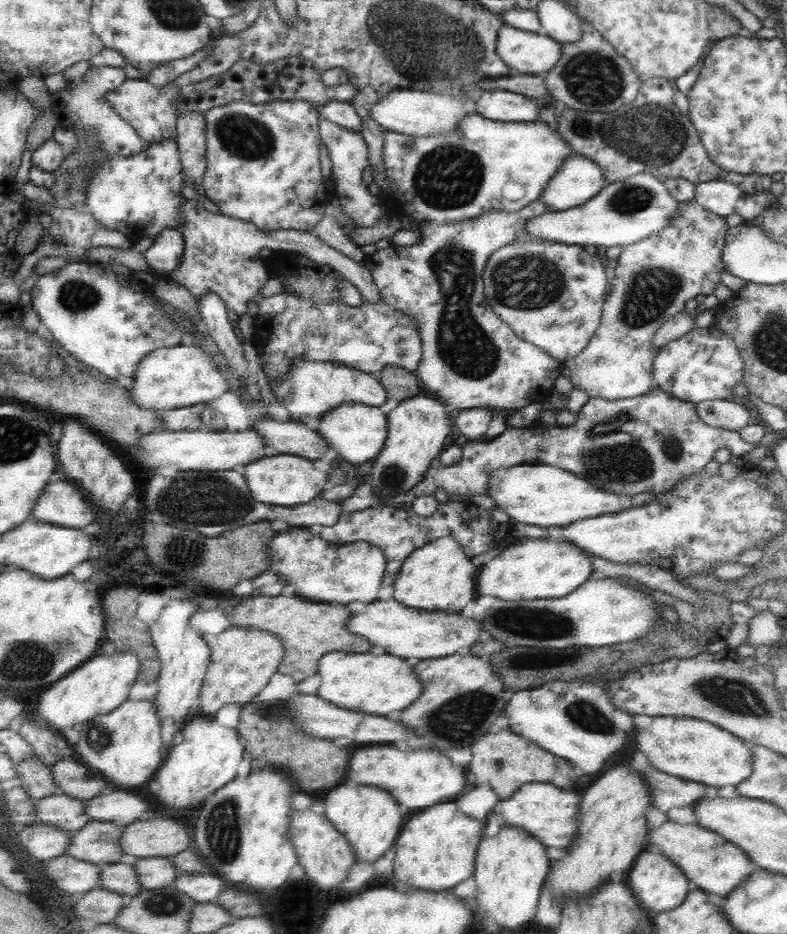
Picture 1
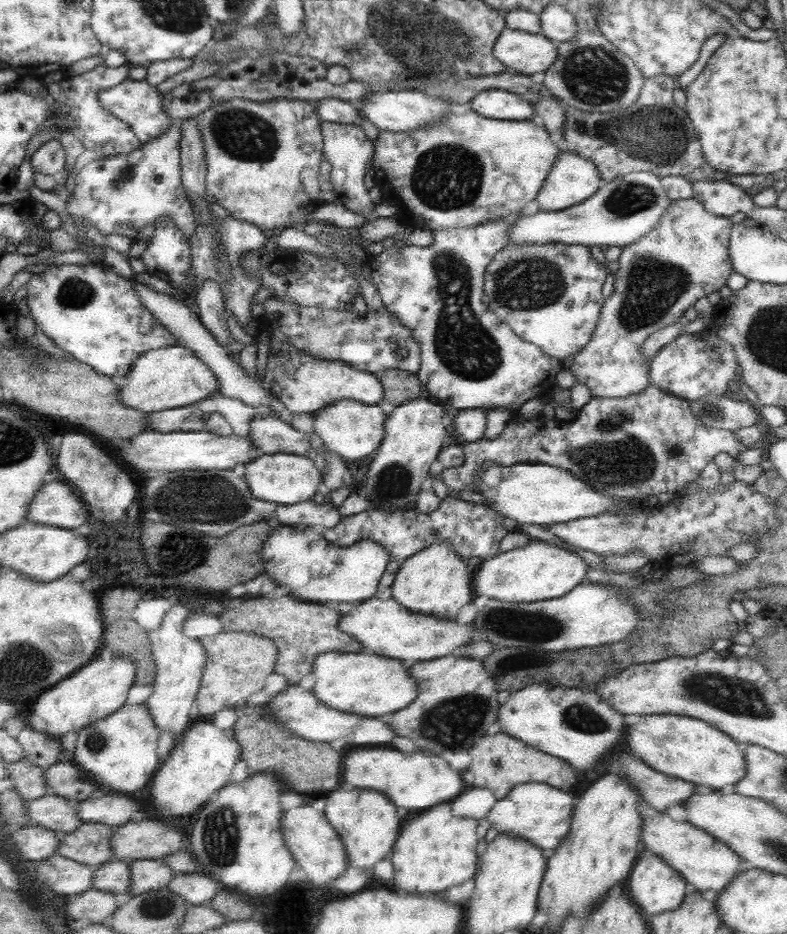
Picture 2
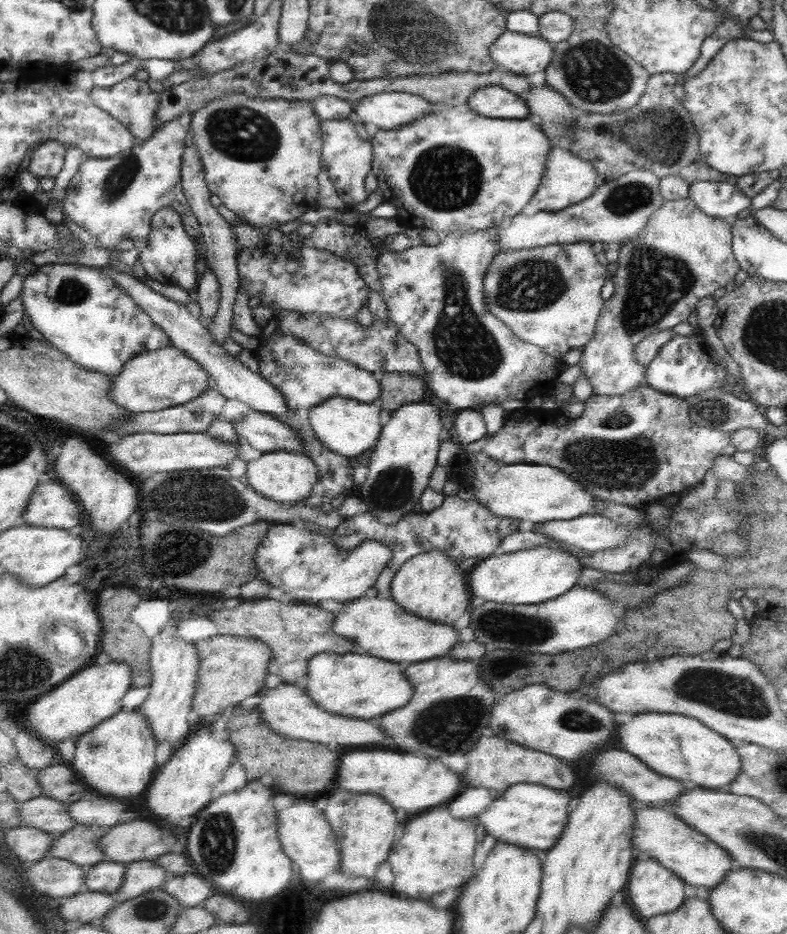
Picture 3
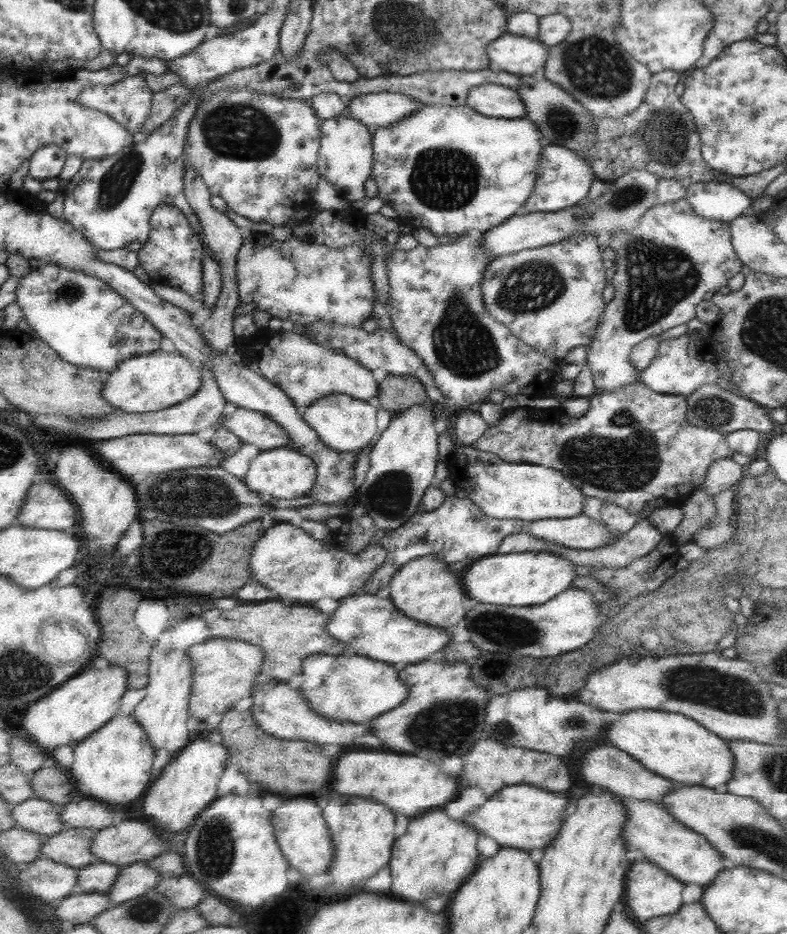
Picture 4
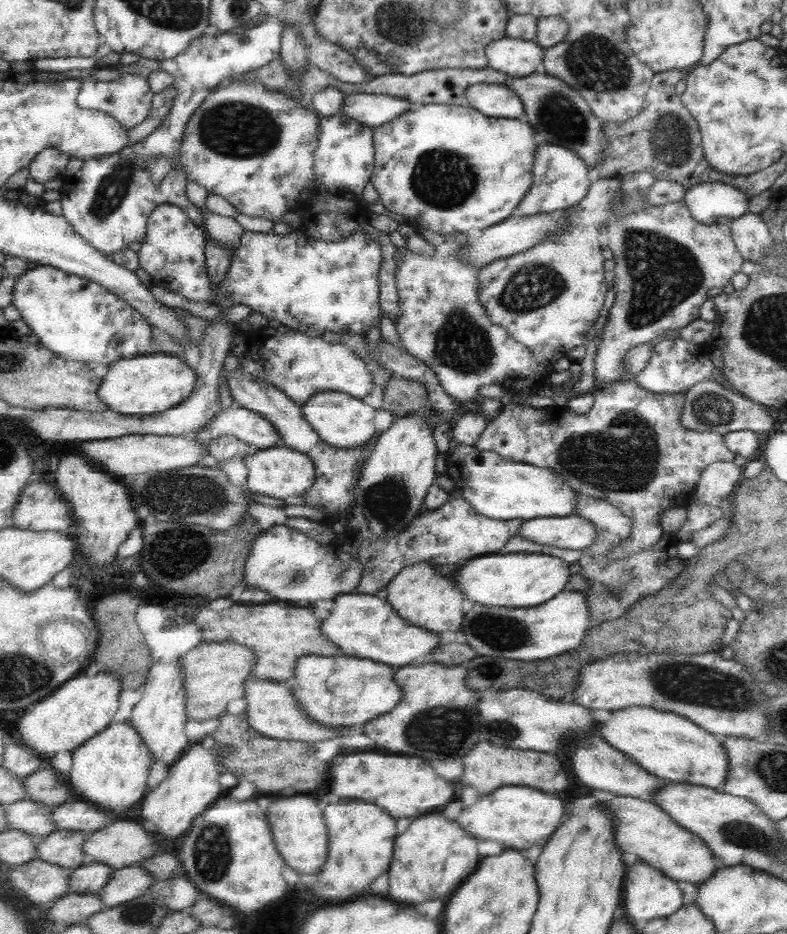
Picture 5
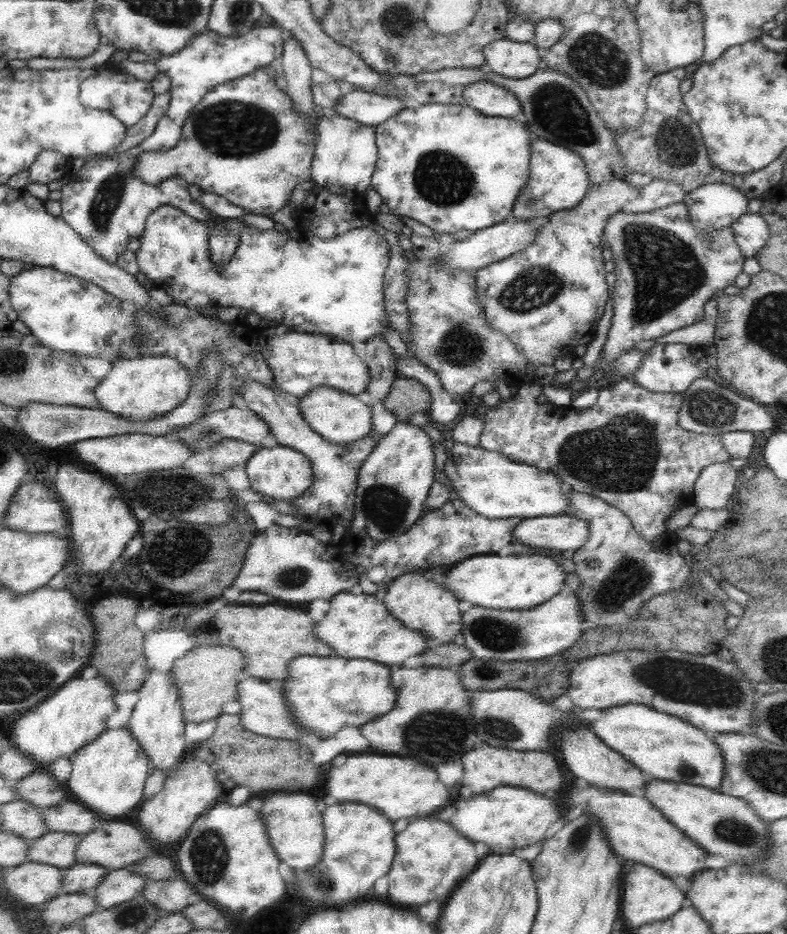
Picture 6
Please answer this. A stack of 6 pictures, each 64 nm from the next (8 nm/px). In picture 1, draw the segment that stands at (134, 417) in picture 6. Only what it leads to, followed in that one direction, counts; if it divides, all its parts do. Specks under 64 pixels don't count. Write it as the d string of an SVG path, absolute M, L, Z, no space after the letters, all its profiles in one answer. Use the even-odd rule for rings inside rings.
M189 342L175 346L175 348L161 348L153 350L145 358L141 358L133 388L129 390L131 400L135 406L153 412L171 412L177 408L189 408L195 404L209 404L215 402L221 394L229 390L229 382L213 362L211 354L203 348L197 348Z

